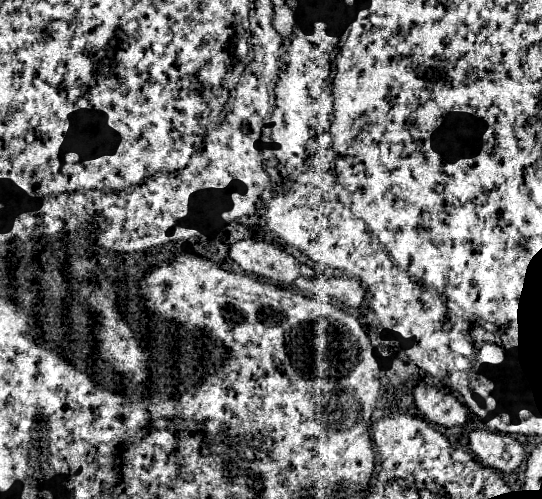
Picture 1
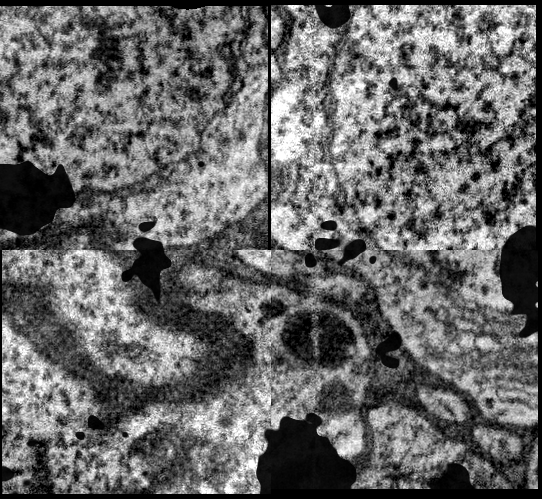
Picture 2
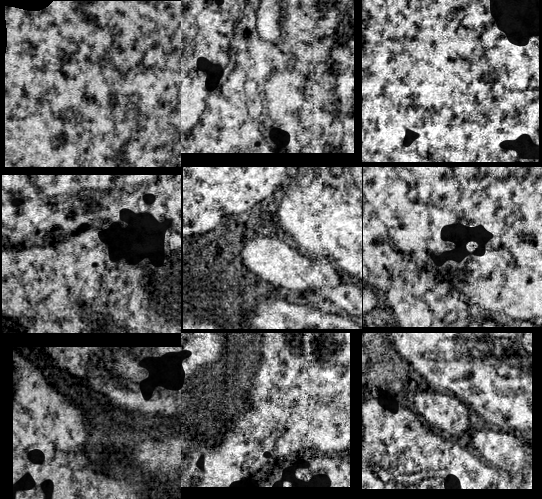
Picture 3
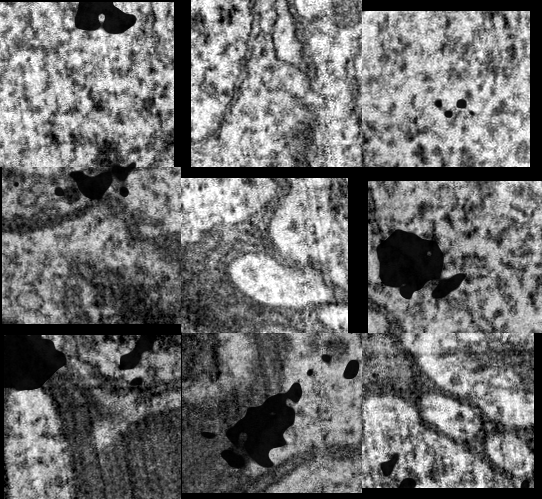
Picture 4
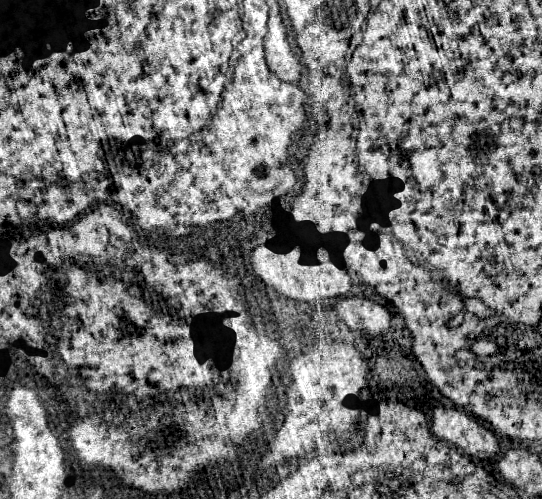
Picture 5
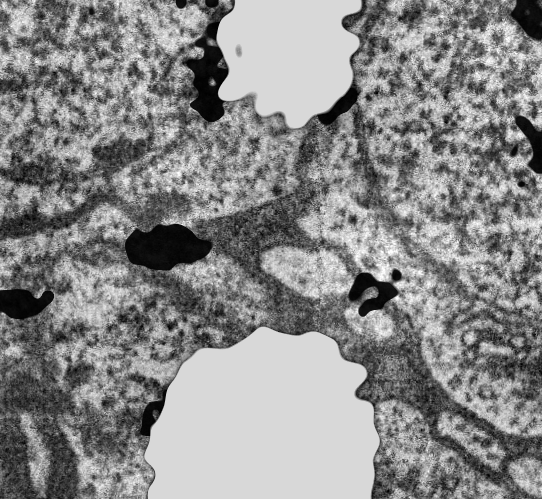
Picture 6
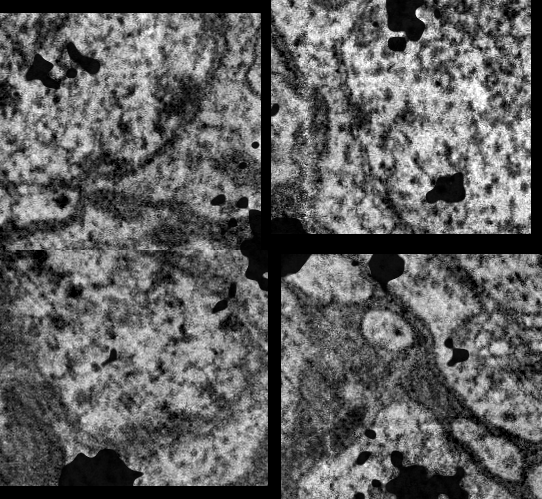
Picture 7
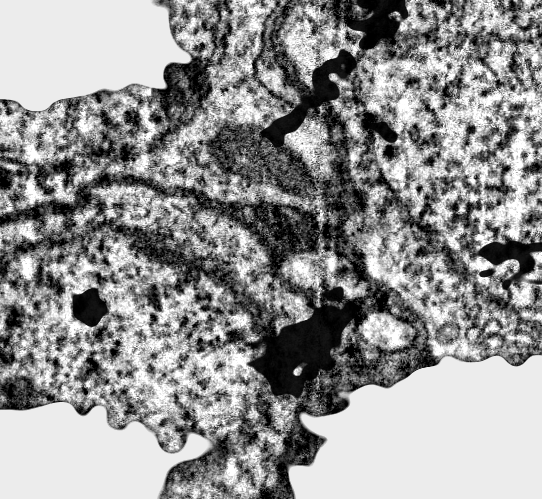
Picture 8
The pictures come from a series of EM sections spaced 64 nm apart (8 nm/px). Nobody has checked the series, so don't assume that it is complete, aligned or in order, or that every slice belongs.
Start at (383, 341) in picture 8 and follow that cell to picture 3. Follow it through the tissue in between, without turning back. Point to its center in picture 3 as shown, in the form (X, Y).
(357, 301)

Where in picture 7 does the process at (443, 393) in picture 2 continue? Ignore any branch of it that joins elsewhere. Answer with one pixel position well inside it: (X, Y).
(499, 454)

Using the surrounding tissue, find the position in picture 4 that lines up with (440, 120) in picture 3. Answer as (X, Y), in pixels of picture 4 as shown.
(432, 135)

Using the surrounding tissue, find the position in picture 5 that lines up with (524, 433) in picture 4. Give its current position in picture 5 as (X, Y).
(532, 445)

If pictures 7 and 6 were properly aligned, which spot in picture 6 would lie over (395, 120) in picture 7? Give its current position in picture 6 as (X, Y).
(407, 136)

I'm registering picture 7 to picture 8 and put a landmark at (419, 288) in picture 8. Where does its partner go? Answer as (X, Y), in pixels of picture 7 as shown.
(429, 292)

